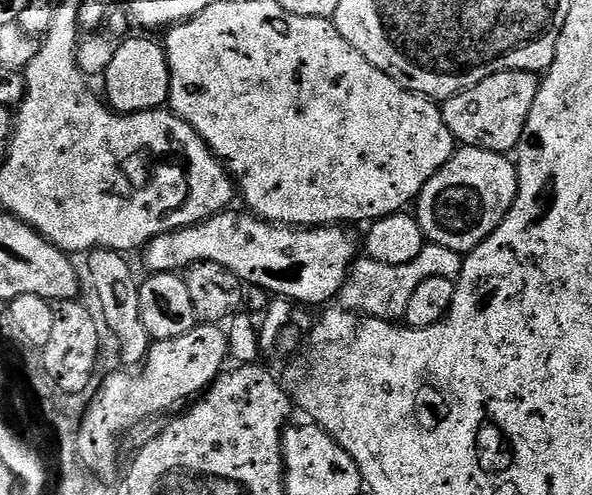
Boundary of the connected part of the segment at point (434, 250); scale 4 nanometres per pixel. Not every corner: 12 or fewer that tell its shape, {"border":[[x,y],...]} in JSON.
{"border":[[433,243],[399,265],[359,256],[341,308],[397,322],[420,282],[457,278],[463,254]]}

